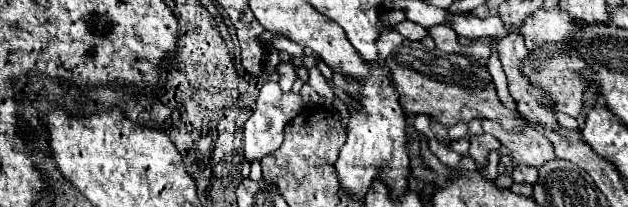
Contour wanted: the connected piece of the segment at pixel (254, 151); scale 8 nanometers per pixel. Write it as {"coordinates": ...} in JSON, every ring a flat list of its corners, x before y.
{"coordinates":[[266,81,260,87,260,95,256,99,256,107,252,109,252,117,244,125,244,157,246,157,246,161,250,161,250,163,260,161,264,155,274,153,282,145,284,125,290,119,294,119,294,115,298,115,298,111,302,111,302,107,304,107,304,103,298,93,292,93,292,91,282,93,278,83]]}

